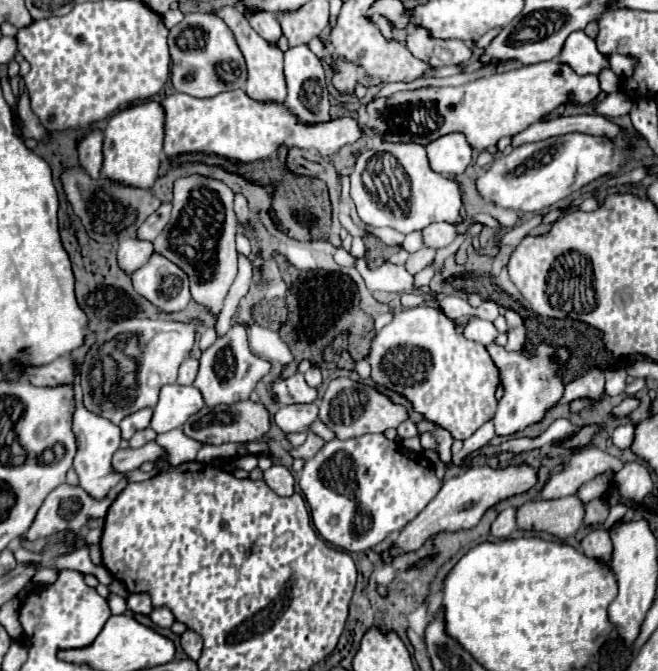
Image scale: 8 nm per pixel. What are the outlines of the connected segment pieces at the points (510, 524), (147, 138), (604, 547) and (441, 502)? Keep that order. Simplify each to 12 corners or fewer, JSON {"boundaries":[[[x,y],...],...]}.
{"boundaries":[[[504,509],[490,533],[506,539],[516,529],[516,509]],[[156,101],[108,119],[108,181],[150,189],[158,177],[164,109]],[[602,527],[582,539],[586,557],[606,559],[612,553],[610,535]],[[528,463],[472,467],[438,495],[382,553],[418,551],[438,533],[472,529],[498,501],[530,491]]]}

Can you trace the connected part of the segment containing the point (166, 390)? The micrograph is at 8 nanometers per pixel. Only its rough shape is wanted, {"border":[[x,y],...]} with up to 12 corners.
{"border":[[164,385],[150,427],[168,433],[204,407],[196,387]]}

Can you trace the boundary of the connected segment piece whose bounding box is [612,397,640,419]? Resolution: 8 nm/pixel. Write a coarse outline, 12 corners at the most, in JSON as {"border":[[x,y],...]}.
{"border":[[626,397],[616,409],[614,417],[628,417],[640,403]]}

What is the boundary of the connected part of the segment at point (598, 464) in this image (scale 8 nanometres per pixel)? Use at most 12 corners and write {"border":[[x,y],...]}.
{"border":[[584,449],[560,463],[542,489],[542,499],[576,495],[622,461]]}

